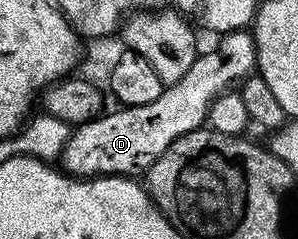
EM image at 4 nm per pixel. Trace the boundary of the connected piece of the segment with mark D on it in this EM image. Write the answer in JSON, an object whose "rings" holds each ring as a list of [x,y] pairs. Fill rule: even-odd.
{"rings":[[[233,31],[219,37],[220,45],[212,56],[212,65],[204,68],[203,59],[197,58],[190,70],[179,80],[169,83],[154,102],[146,106],[121,107],[121,112],[109,116],[97,115],[83,121],[80,128],[71,133],[66,146],[58,157],[63,171],[77,178],[98,176],[127,176],[136,178],[147,173],[156,159],[171,148],[173,142],[201,127],[208,119],[209,108],[219,88],[224,88],[228,80],[243,81],[254,72],[254,41],[251,31]]]}

